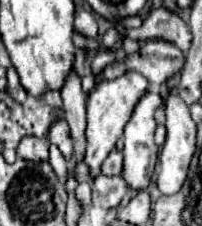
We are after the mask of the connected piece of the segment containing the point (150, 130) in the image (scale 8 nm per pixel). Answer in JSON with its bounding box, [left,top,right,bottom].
[123,90,163,190]

